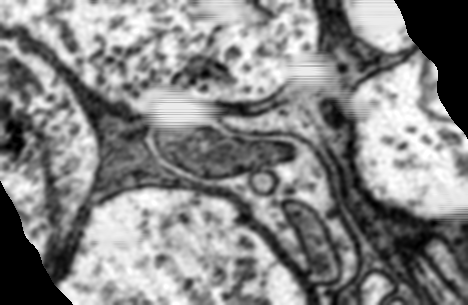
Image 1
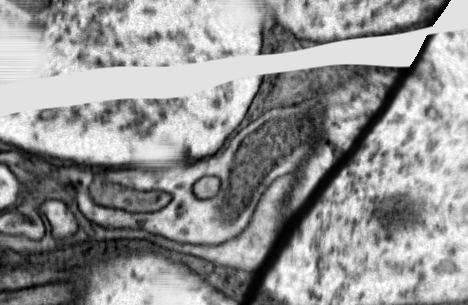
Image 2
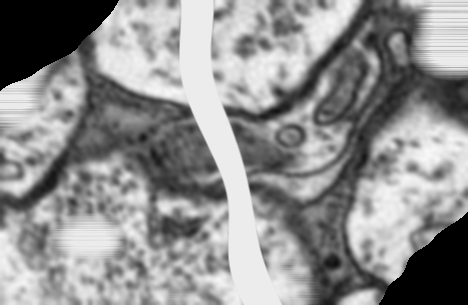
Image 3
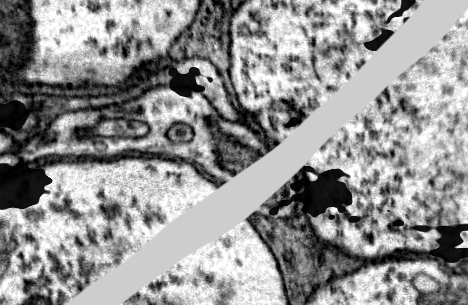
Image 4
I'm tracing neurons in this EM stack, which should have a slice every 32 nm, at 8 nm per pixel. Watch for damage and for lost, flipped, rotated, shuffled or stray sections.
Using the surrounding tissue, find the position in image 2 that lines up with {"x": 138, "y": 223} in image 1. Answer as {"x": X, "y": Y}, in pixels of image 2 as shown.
{"x": 224, "y": 40}

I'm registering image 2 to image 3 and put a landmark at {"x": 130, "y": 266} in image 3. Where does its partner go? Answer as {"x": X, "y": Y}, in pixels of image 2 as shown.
{"x": 358, "y": 162}

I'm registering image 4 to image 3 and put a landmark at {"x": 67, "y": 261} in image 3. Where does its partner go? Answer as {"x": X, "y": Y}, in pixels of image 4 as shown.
{"x": 426, "y": 186}

